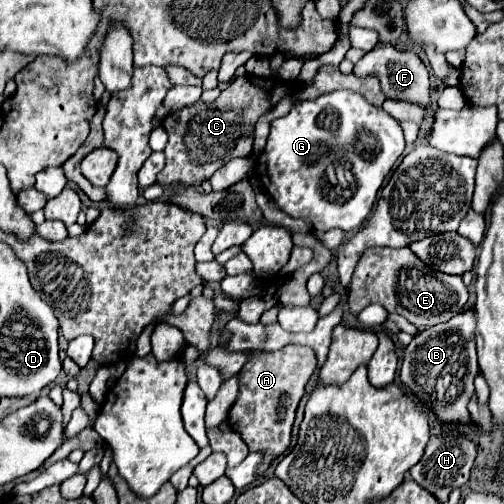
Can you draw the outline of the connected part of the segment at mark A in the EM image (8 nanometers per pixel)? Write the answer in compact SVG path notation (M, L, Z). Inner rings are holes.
M286 345L278 351L272 353L252 353L248 357L248 361L244 363L244 367L238 373L238 399L234 401L234 405L228 411L228 425L242 437L242 441L248 445L250 453L260 451L264 455L260 469L256 471L256 477L262 477L266 473L266 469L270 467L270 463L278 457L284 455L284 451L290 445L290 437L292 437L292 423L294 423L294 415L296 415L296 407L300 397L304 395L304 387L310 379L310 375L316 369L316 355L312 353L312 349L302 347L302 345Z

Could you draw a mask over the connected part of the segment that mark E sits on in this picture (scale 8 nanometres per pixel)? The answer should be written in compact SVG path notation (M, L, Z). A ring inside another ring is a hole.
M370 247L362 253L356 263L352 289L348 297L348 307L354 315L358 315L370 303L384 305L390 313L398 313L406 317L416 327L436 325L458 315L468 301L468 289L462 283L462 277L444 275L440 271L430 269L422 263L408 247L390 249L390 247Z

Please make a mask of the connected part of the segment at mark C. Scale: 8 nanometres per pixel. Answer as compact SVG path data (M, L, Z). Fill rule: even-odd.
M322 65L318 69L314 81L306 87L284 83L284 81L280 85L270 79L260 79L260 77L252 77L252 75L236 77L220 93L220 97L214 103L206 105L206 103L198 101L188 107L182 107L180 111L174 111L162 119L162 127L168 133L168 143L164 149L166 165L158 173L158 183L160 185L184 183L184 185L198 187L204 179L210 179L212 173L218 171L232 157L248 157L252 153L254 123L258 121L260 115L264 115L266 111L276 107L280 99L284 99L284 97L292 97L296 101L316 99L318 95L328 93L328 91L336 91L336 89L352 89L356 93L362 93L376 107L382 107L382 103L386 99L376 75L358 79L354 73L342 75L340 69L332 67L332 65ZM360 81L362 81L362 87L360 87ZM244 87L250 87L250 89L244 89Z

